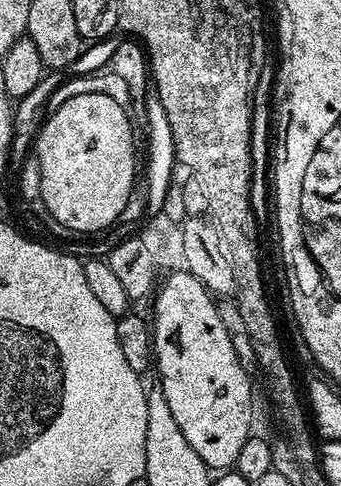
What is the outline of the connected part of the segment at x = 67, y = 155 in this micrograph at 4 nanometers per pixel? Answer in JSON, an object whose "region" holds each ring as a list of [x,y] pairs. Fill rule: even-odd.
{"region":[[[88,94],[72,96],[49,111],[36,135],[36,157],[40,164],[40,192],[47,215],[70,230],[94,234],[106,230],[131,205],[134,181],[134,130],[126,107],[111,96]]]}

